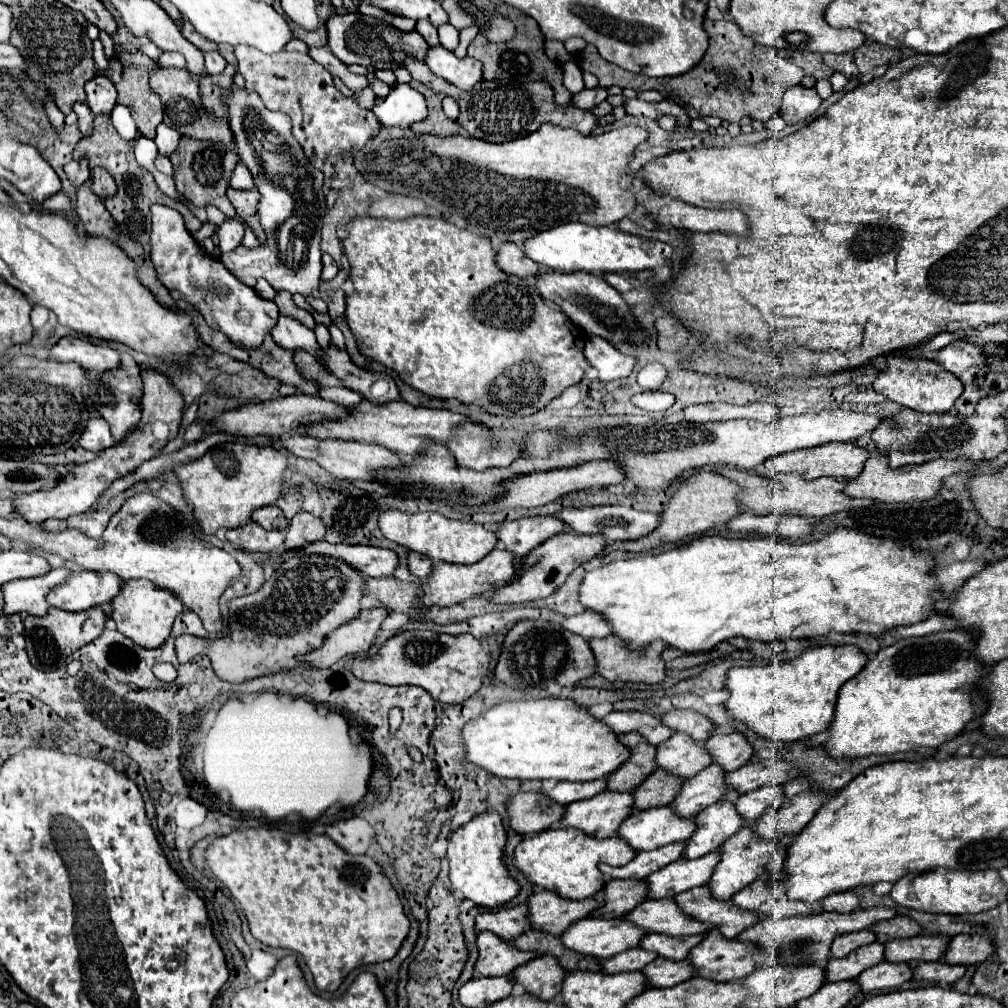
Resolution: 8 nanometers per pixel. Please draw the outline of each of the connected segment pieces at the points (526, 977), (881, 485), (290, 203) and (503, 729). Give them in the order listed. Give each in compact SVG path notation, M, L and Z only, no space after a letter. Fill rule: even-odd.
M537 956L509 974L515 984L521 984L525 992L537 996L539 1000L555 998L563 984L563 976L565 972L553 956Z
M875 454L875 456L869 456L863 472L855 480L847 482L845 492L853 498L871 498L871 500L879 500L879 502L915 502L915 500L923 502L923 500L931 500L939 494L945 478L949 478L957 472L969 472L971 468L973 468L973 462L967 458L955 458L955 460L937 458L937 460L929 460L921 466L891 468L889 458L885 454Z
M233 88L227 94L227 118L235 132L241 162L253 172L257 190L261 192L259 216L267 232L267 244L261 248L235 248L221 254L221 262L247 286L255 286L257 278L265 278L275 290L287 290L311 298L321 282L321 226L325 216L323 174L311 168L303 150L291 136L291 124L281 112L271 112L251 90ZM257 120L257 122L255 122ZM289 150L295 150L295 158Z
M541 698L541 700L513 700L501 702L487 712L479 714L471 722L467 722L461 730L465 760L473 766L487 770L499 778L517 778L517 780L569 780L569 782L587 782L595 778L605 778L613 772L623 760L627 760L629 752L617 742L617 736L599 724L587 708L579 708L571 700L563 698Z

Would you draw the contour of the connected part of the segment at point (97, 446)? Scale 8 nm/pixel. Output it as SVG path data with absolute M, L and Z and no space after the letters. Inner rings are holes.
M91 418L87 422L87 428L83 432L83 436L79 438L79 444L85 448L85 450L91 450L91 452L101 452L105 448L111 448L115 444L111 432L109 432L109 426L103 418Z

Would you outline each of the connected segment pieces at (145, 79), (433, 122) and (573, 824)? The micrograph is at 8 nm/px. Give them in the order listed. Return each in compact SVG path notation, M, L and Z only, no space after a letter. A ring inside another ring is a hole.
M115 52L113 58L109 60L107 70L103 70L103 72L97 70L97 74L107 76L115 84L115 88L119 92L117 102L131 110L137 130L145 138L155 138L155 128L163 122L163 112L165 112L161 98L149 86L149 72L153 72L155 68L161 68L161 66L155 60L151 60L149 56L145 56L143 52Z
M413 80L411 86L413 86L417 92L421 92L421 94L425 96L425 100L427 100L427 110L429 110L429 114L427 114L425 120L411 124L411 130L413 130L415 134L435 134L435 136L441 136L441 138L459 134L457 122L449 120L449 118L445 116L443 108L441 108L443 94L429 90L427 86L419 84L417 80Z
M599 792L583 802L573 802L567 806L561 826L575 828L593 838L611 838L615 828L631 814L631 794L629 792Z

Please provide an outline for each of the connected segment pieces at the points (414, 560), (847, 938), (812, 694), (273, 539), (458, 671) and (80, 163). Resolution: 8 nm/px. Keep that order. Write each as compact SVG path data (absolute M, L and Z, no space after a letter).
M409 552L409 570L415 576L419 576L421 580L425 580L425 578L429 578L433 574L435 566L433 566L433 562L427 556L423 556L419 552Z
M859 930L859 932L851 932L851 934L841 934L833 940L831 946L831 956L833 958L845 958L849 952L873 944L875 942L875 934L871 930Z
M819 646L805 650L799 658L779 664L731 668L725 678L729 698L723 706L757 736L783 742L803 740L829 728L839 688L865 664L867 656L857 646Z
M249 522L245 526L229 530L227 540L239 550L273 552L283 544L285 532L281 532L281 530L265 530L257 522Z
M407 630L389 638L375 656L353 658L351 670L367 682L383 682L389 686L413 684L425 688L431 696L445 704L459 704L481 688L489 672L491 654L471 634L437 634L431 630Z
M79 158L79 160L71 160L69 164L65 164L65 174L71 180L73 186L81 186L83 182L89 180L91 176L91 168L89 168L89 160L87 158Z

